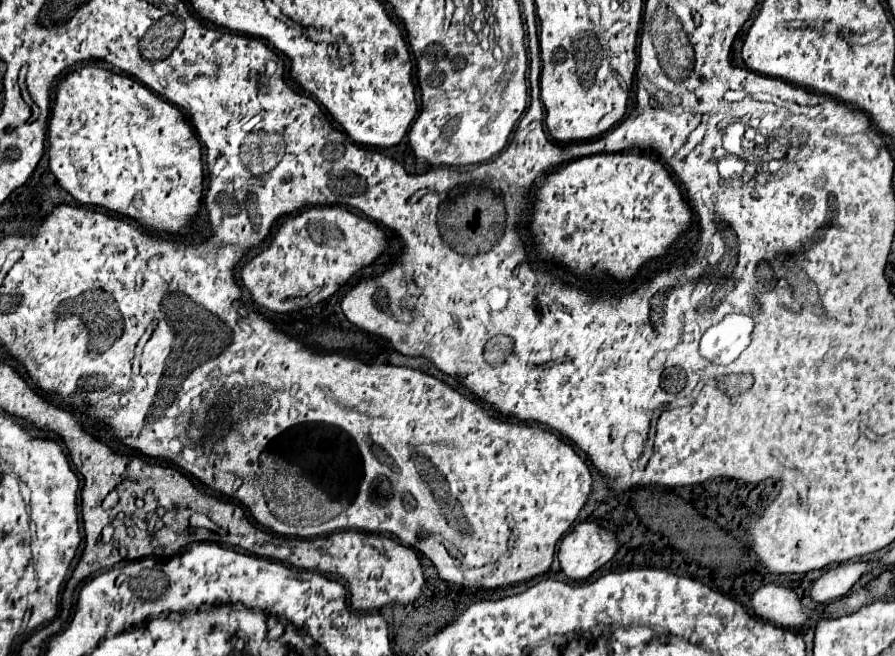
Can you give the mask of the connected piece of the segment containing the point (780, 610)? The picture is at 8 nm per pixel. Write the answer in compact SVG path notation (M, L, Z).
M762 586L754 592L752 604L758 616L782 626L800 626L808 620L806 614L802 614L802 606L796 594L784 586Z

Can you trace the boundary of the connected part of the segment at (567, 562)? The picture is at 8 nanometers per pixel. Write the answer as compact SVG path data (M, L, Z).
M596 522L574 526L558 545L557 557L562 572L572 580L584 580L604 566L618 550L616 536Z

